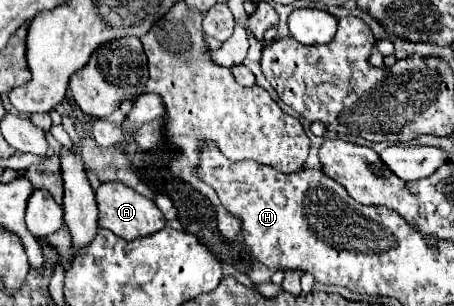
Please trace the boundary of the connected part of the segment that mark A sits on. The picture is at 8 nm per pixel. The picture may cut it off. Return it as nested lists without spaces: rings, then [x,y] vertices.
[[[122,182],[100,184],[96,190],[96,202],[98,202],[98,210],[100,210],[100,218],[98,218],[100,228],[114,232],[116,236],[120,236],[128,242],[134,238],[140,238],[140,236],[150,236],[166,226],[166,218],[158,210],[158,206],[150,198],[134,192],[130,186],[122,184]]]

